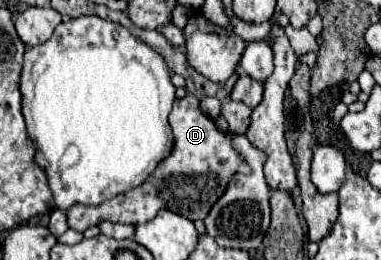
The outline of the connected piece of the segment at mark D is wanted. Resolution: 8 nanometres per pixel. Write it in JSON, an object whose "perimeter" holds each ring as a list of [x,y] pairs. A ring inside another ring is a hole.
{"perimeter":[[[192,94],[174,100],[168,122],[174,134],[172,154],[156,166],[148,180],[98,206],[70,206],[66,212],[70,228],[84,232],[86,228],[98,226],[104,220],[136,226],[152,220],[152,216],[156,216],[160,208],[180,212],[180,216],[188,216],[188,220],[192,222],[204,220],[208,208],[212,208],[212,204],[220,198],[220,192],[224,192],[228,180],[232,178],[232,172],[248,172],[248,164],[244,164],[244,160],[240,160],[240,154],[232,148],[232,134],[220,132],[212,118],[202,114],[202,110],[198,108],[198,100]]]}

